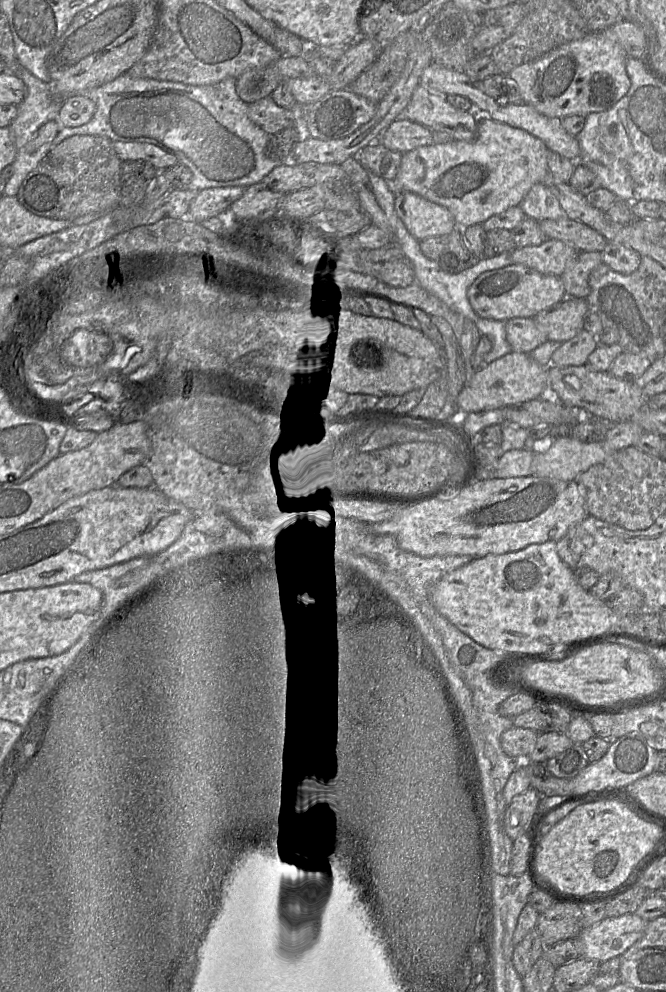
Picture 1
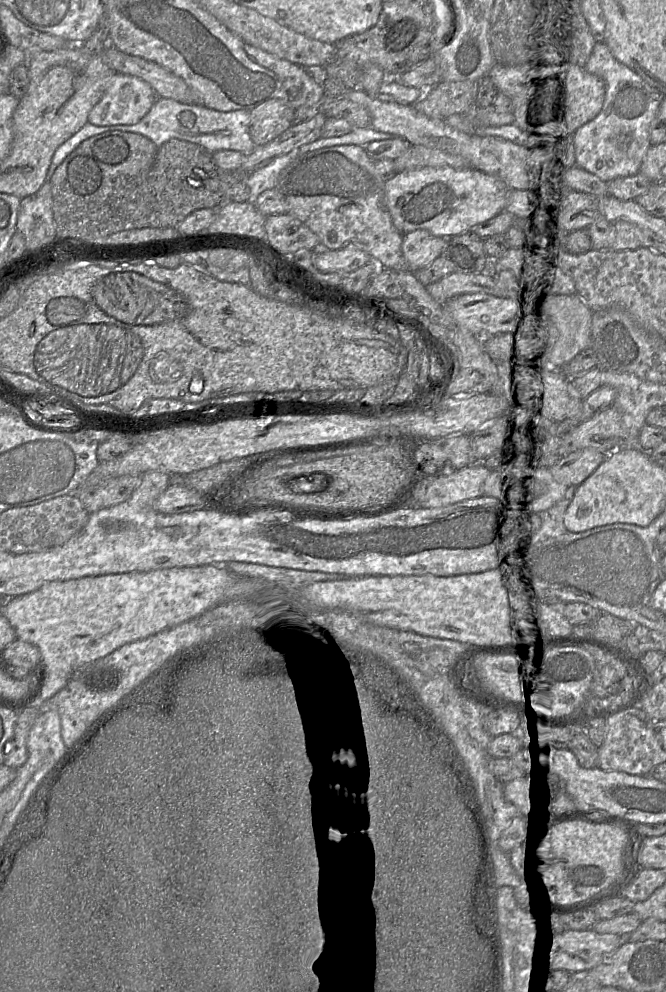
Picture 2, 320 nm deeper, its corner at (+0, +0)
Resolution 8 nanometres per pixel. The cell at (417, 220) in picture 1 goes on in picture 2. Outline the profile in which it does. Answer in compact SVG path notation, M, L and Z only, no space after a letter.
M418 229L403 234L401 252L406 268L412 272L427 267L441 255L445 242L426 230Z

